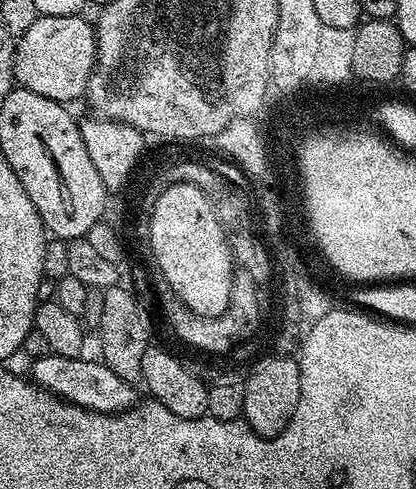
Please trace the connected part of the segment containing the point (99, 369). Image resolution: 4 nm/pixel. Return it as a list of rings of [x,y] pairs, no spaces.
[[[53,354],[33,361],[29,366],[29,375],[35,384],[44,391],[58,396],[67,404],[75,404],[86,408],[89,412],[125,412],[126,409],[134,407],[135,385],[129,380],[112,374],[112,370],[101,359],[86,360],[82,356],[64,358]]]

